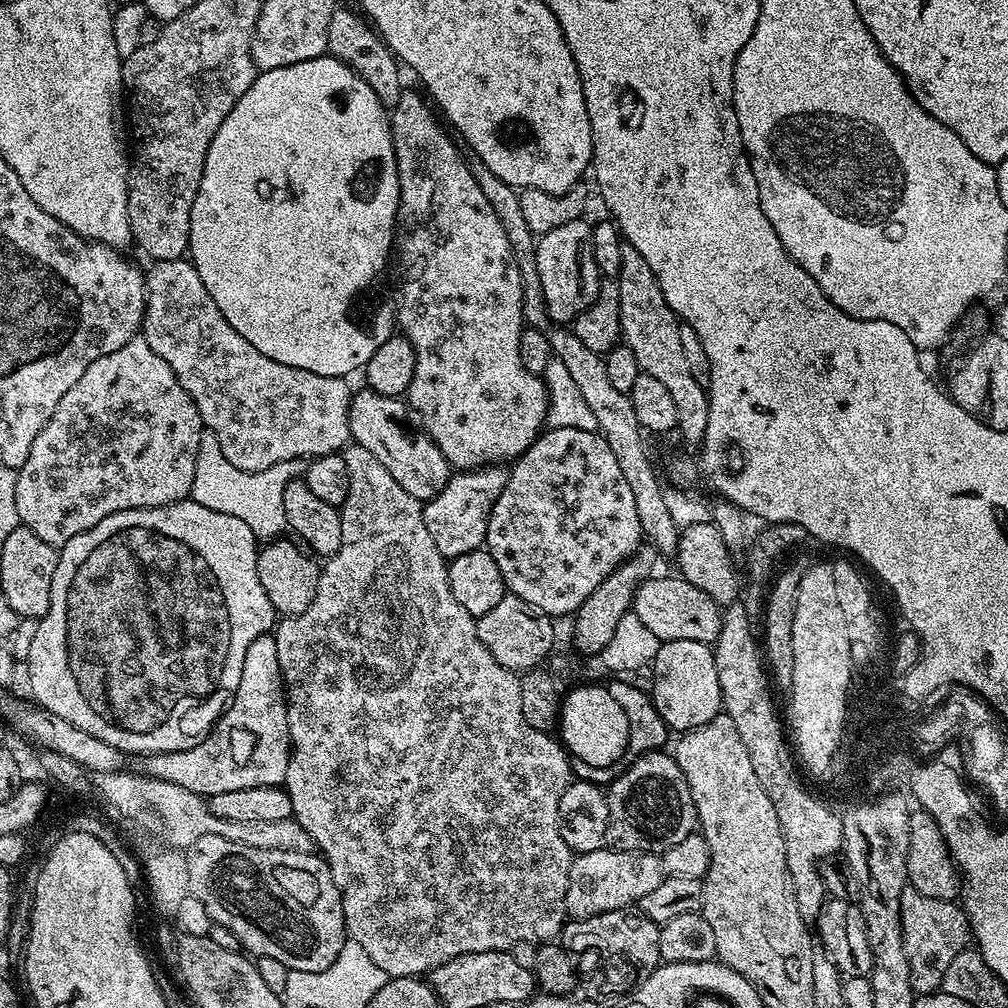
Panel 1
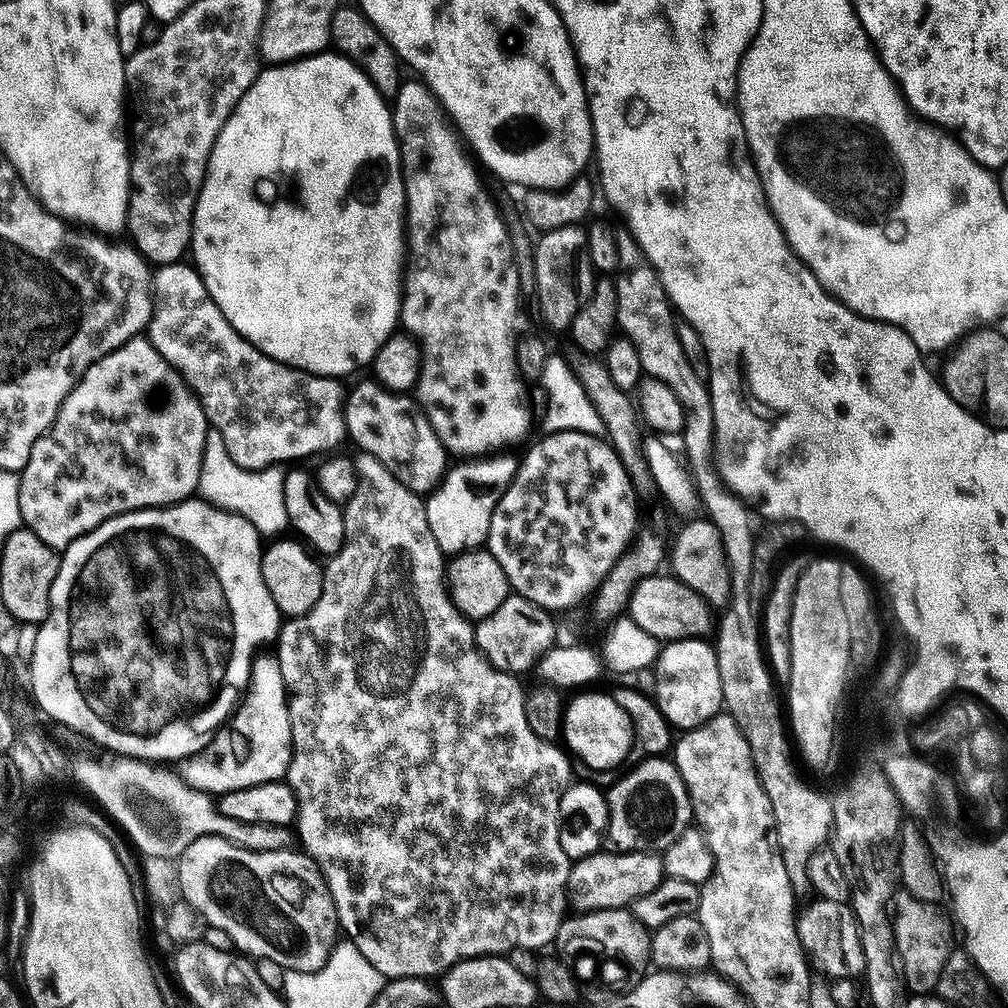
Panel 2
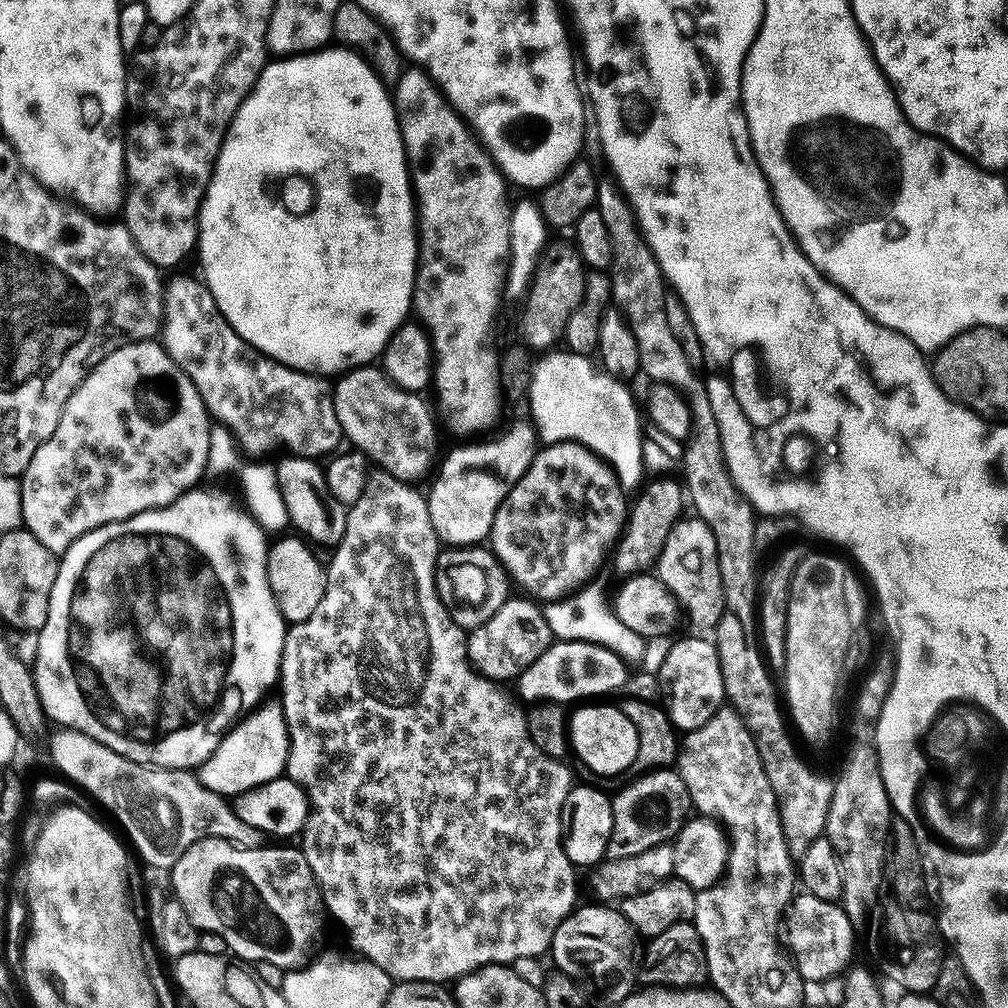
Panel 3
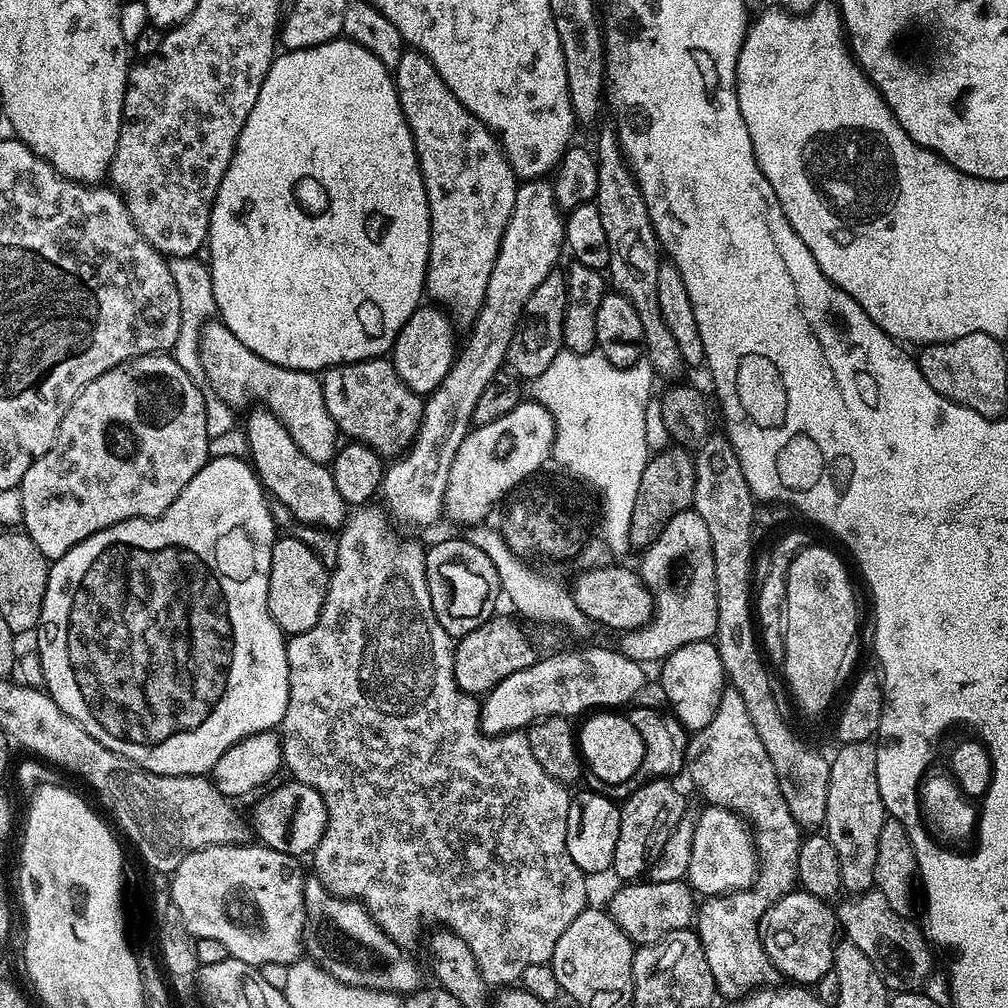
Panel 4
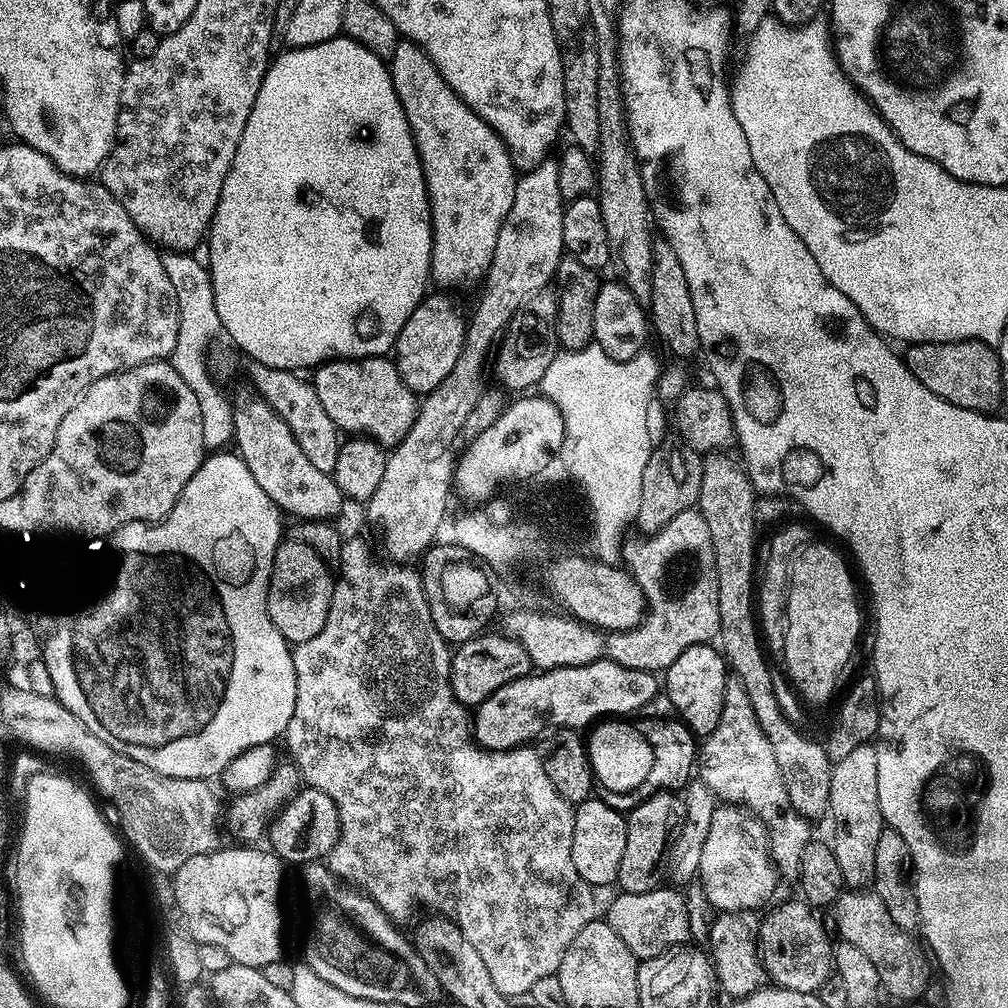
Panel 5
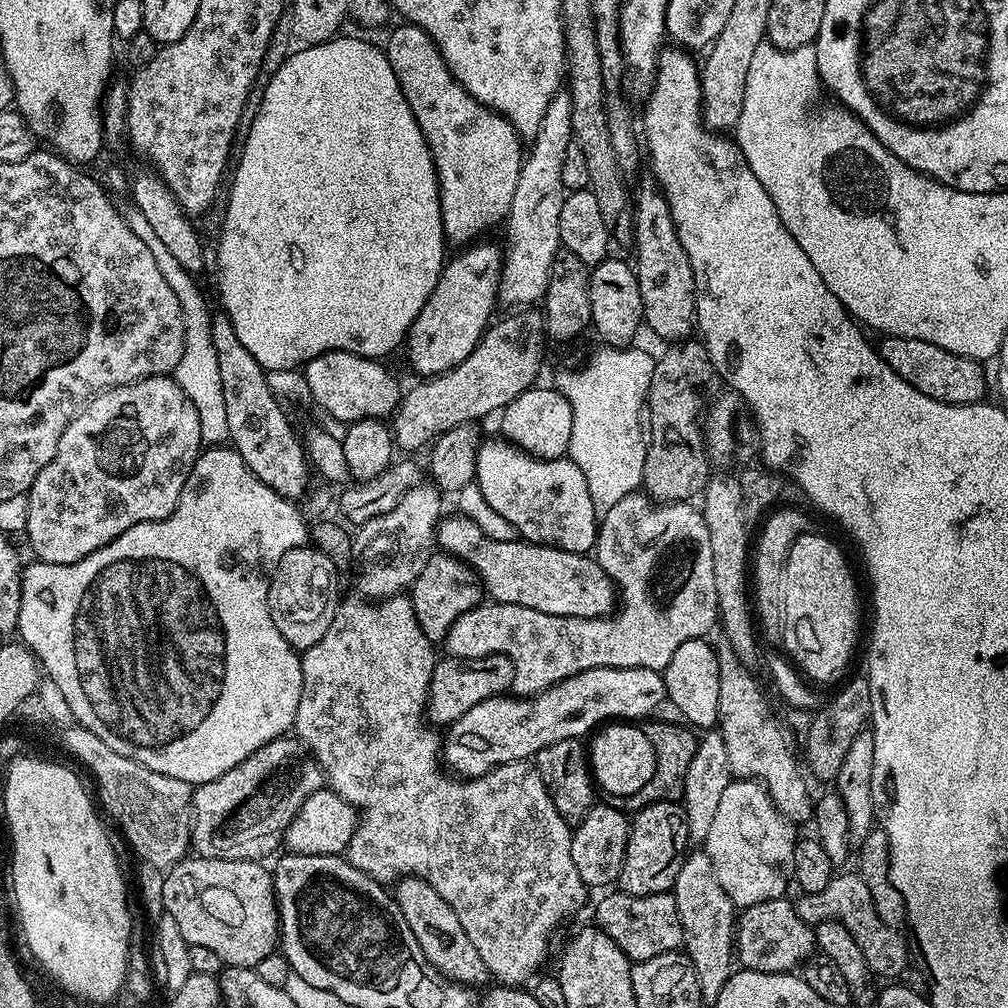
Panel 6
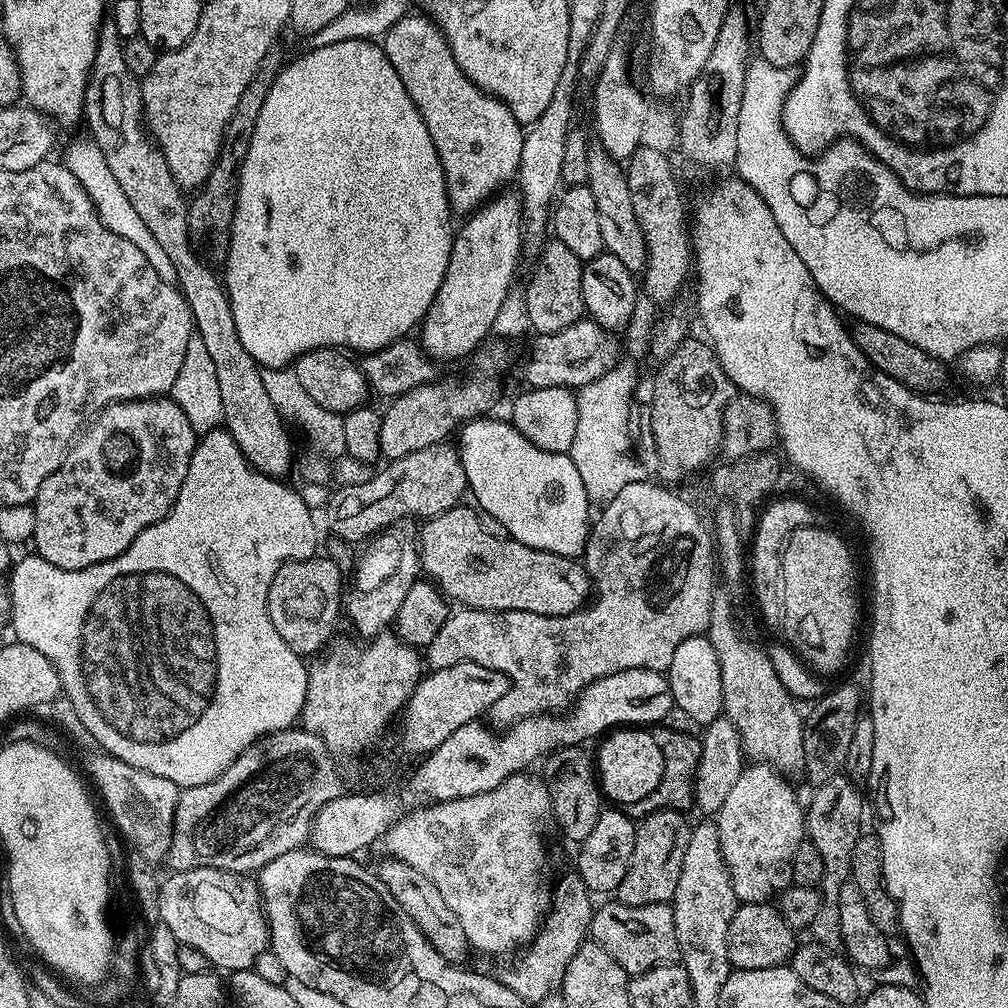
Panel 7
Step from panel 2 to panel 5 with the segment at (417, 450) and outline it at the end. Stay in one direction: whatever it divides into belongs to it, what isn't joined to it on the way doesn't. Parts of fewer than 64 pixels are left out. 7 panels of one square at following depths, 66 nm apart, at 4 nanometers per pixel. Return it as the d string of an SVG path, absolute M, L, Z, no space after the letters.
M370 356L363 360L329 360L315 369L310 383L316 388L322 410L330 414L337 429L344 434L371 436L392 450L406 438L414 426L418 411L418 396L402 382L395 363L383 356Z

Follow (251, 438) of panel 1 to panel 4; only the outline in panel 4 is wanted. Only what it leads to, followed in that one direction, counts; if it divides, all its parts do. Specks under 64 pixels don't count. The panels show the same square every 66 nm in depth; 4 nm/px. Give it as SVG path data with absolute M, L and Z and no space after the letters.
M213 318L201 327L200 362L207 387L212 387L209 388L211 395L220 398L228 408L241 410L255 404L267 408L282 426L286 426L290 438L294 438L294 446L298 446L306 458L327 465L336 455L338 429L334 418L330 418L330 410L326 410L319 375L266 362L254 354L254 350L242 346L219 318Z

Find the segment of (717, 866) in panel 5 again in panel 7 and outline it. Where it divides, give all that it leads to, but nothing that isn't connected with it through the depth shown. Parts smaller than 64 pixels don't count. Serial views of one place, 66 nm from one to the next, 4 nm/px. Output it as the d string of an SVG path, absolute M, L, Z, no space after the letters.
M749 763L738 778L738 782L734 782L730 794L726 794L722 810L714 817L722 846L722 858L732 876L737 901L746 904L763 904L779 897L780 893L792 884L794 854L798 846L806 840L806 812L802 807L802 800L800 804L795 790L788 784L791 784L789 777L777 772L771 764Z

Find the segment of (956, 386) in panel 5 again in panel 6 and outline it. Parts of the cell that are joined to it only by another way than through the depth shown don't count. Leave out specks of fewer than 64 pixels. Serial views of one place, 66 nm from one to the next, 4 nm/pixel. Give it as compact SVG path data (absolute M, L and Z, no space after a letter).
M884 336L881 341L878 351L886 366L890 366L894 374L910 382L910 386L914 386L922 394L933 396L947 404L979 404L985 399L984 391L988 388L988 380L984 377L985 365L981 361L950 354L950 350L942 350L918 338Z

